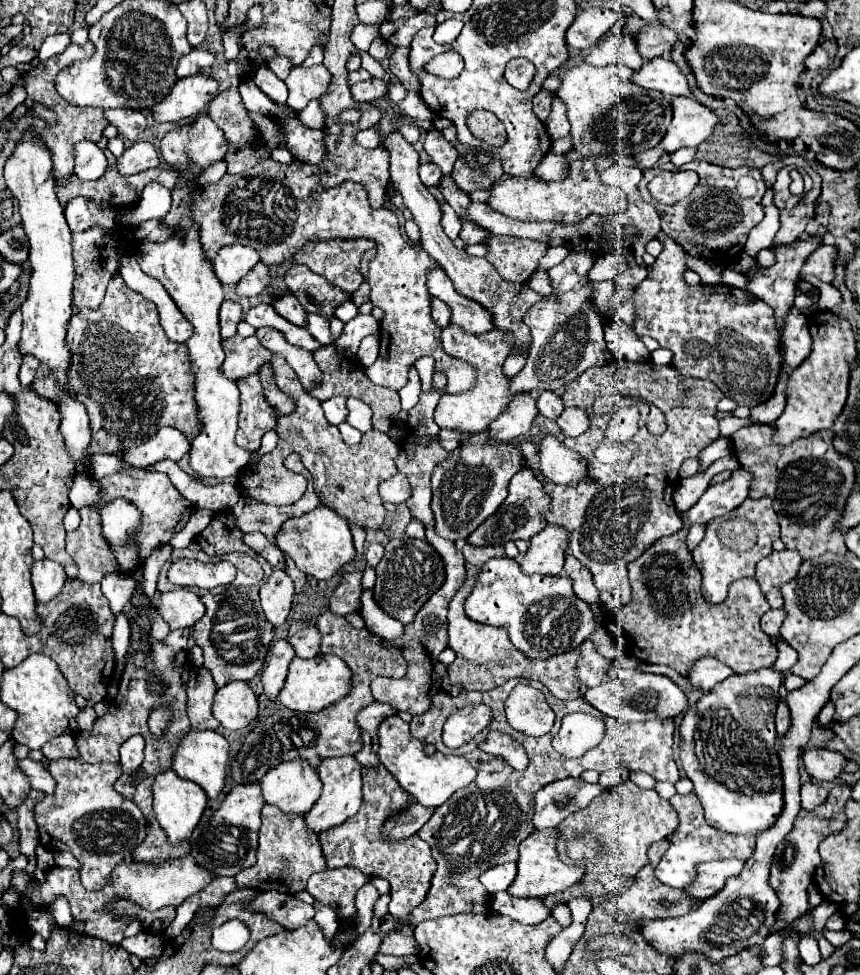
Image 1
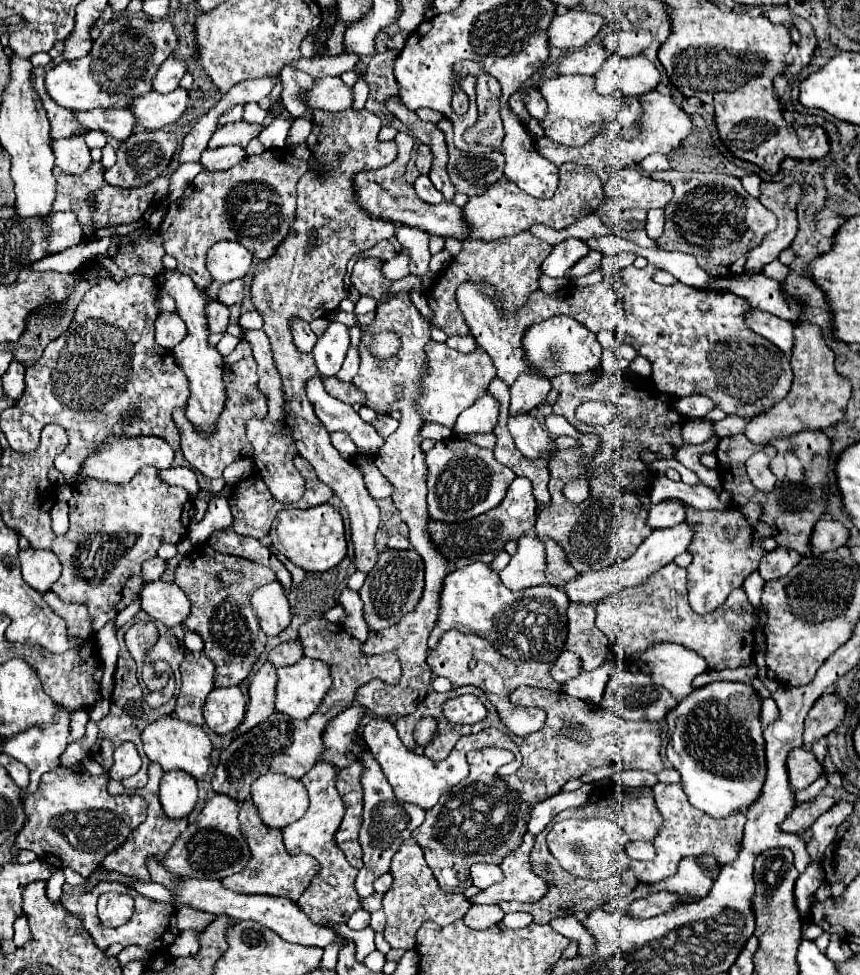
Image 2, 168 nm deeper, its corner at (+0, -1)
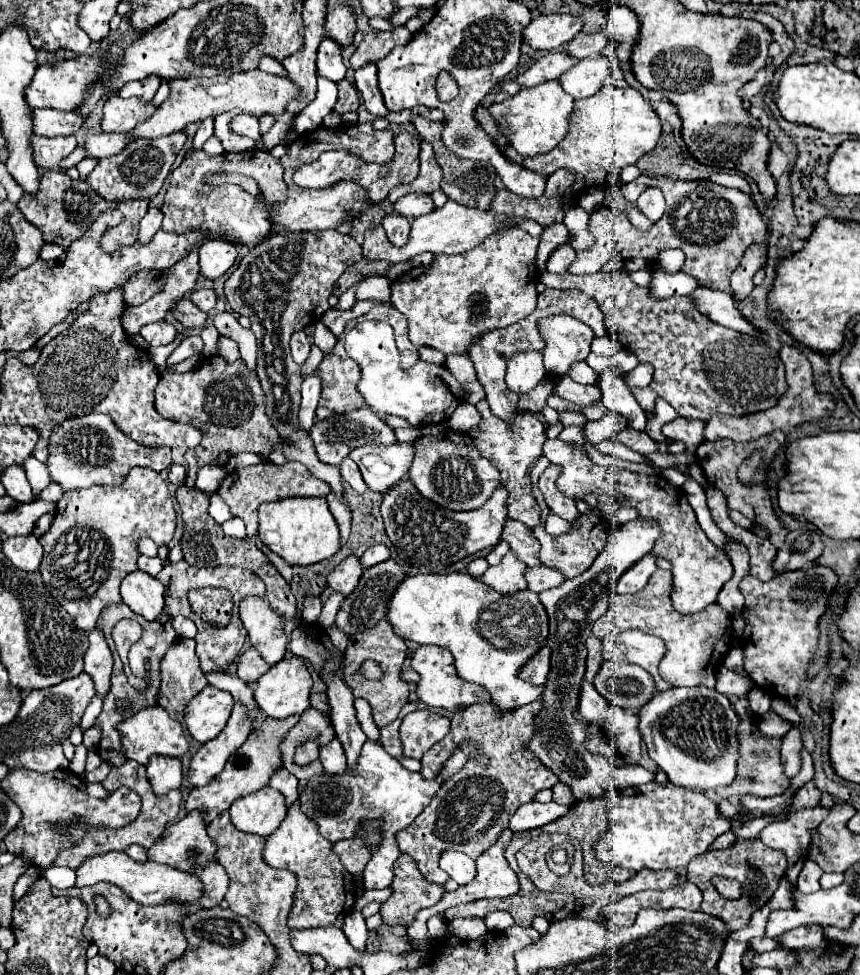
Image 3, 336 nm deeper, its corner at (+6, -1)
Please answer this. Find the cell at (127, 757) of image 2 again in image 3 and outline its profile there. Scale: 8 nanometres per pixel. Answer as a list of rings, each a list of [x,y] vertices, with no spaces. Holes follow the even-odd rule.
[[[103,762],[103,764],[101,764],[97,770],[93,770],[93,772],[85,774],[85,780],[87,780],[87,782],[103,782],[103,780],[107,778],[109,770],[111,770],[111,766],[109,766],[107,762]]]

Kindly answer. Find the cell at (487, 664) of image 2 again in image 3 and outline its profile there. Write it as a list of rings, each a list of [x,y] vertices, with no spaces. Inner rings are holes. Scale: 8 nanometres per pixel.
[[[419,646],[417,652],[413,654],[411,666],[421,676],[415,694],[427,706],[437,706],[445,710],[463,710],[465,706],[471,706],[475,702],[491,702],[485,688],[459,678],[459,674],[455,672],[455,658],[449,654],[449,650],[443,650],[439,646]]]

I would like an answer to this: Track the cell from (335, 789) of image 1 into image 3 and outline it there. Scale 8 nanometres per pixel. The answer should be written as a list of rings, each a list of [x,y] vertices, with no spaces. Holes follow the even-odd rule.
[[[295,802],[281,822],[279,830],[265,840],[263,858],[267,866],[287,868],[297,876],[297,890],[293,894],[293,906],[287,918],[291,930],[307,930],[319,926],[343,926],[343,918],[353,910],[355,904],[355,886],[353,876],[343,868],[337,854],[333,854],[333,844],[325,840],[317,824],[309,820]]]

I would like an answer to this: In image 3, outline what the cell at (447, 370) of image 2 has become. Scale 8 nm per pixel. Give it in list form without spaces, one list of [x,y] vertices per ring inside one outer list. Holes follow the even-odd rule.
[[[361,322],[345,336],[347,354],[359,364],[361,380],[357,384],[365,404],[379,416],[401,416],[413,426],[443,424],[453,410],[463,402],[465,392],[445,366],[435,366],[419,360],[411,370],[399,368],[399,350],[391,340],[387,322]]]

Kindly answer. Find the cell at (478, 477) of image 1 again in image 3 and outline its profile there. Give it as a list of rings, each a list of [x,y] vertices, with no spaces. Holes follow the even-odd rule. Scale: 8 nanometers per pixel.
[[[447,430],[439,436],[421,436],[413,442],[415,458],[409,478],[417,490],[435,504],[449,510],[473,510],[487,502],[489,494],[499,486],[499,470],[483,458],[471,438],[461,432]]]

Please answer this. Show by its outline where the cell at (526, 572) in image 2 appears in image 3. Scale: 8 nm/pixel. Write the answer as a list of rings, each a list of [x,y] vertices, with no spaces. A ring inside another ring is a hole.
[[[511,552],[505,554],[505,558],[497,564],[497,566],[489,566],[483,576],[481,582],[485,582],[489,588],[493,588],[499,594],[513,594],[519,590],[525,590],[525,564],[519,562]]]

